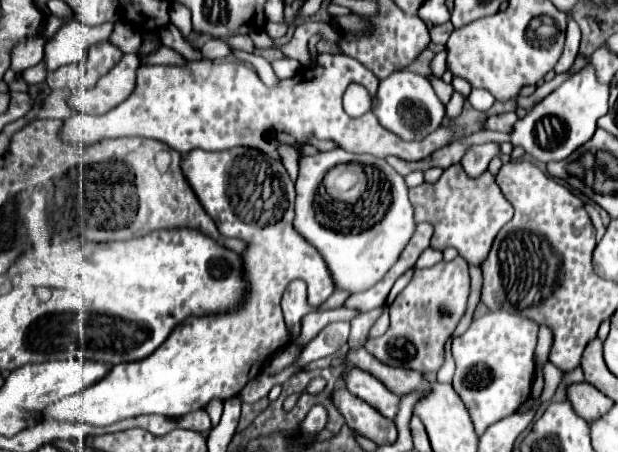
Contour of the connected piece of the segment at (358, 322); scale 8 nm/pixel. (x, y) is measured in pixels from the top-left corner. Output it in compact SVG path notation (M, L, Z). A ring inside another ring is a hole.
M385 306L383 308L377 308L377 310L369 310L369 312L361 312L359 316L355 316L351 320L351 336L349 336L349 346L351 348L357 348L357 346L363 346L365 344L365 336L369 332L369 328L375 324L375 320L383 314Z

